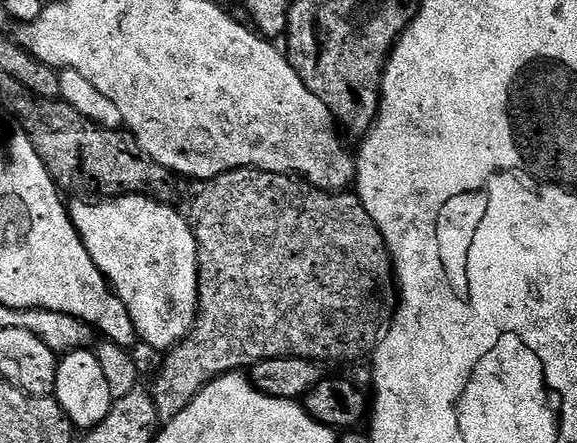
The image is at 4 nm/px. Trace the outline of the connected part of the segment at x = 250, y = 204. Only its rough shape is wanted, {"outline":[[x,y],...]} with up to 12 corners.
{"outline":[[224,172],[187,212],[197,320],[157,419],[216,376],[368,357],[395,304],[352,191]]}

